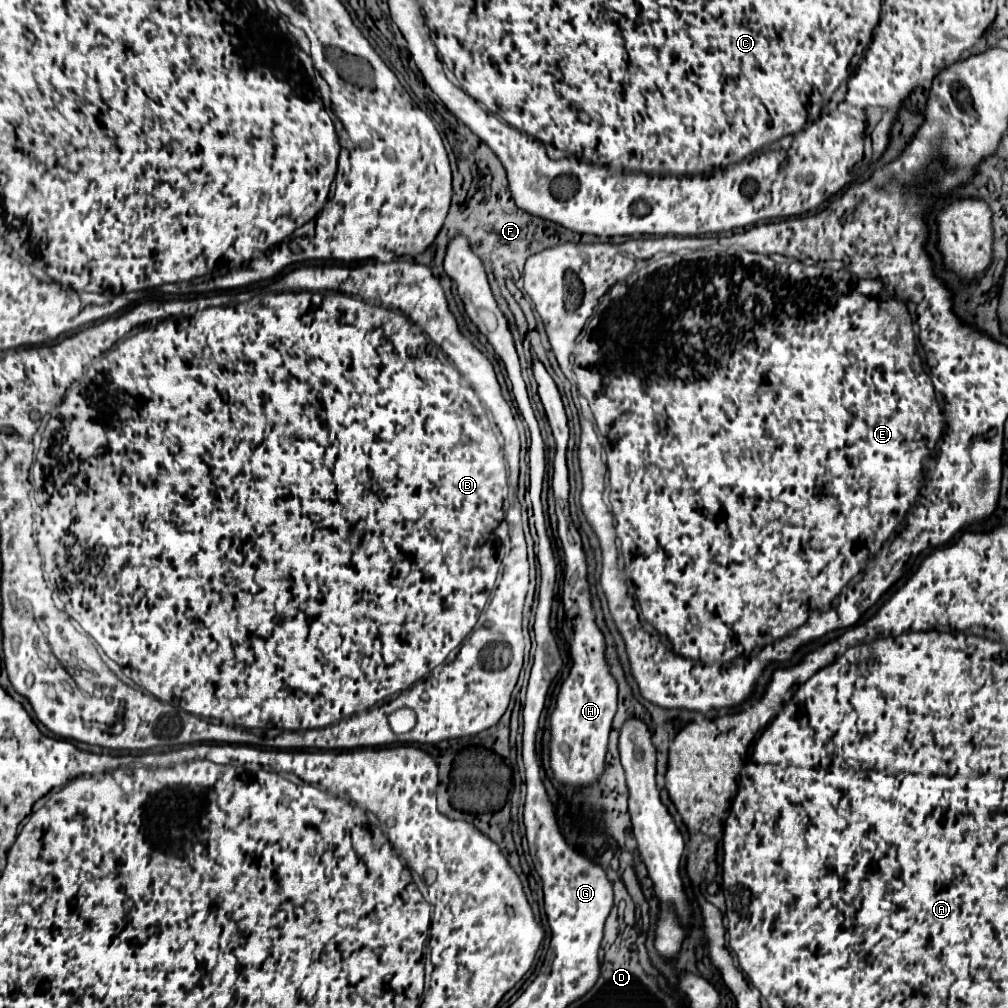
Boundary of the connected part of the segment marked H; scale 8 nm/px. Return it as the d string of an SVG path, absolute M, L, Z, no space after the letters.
M534 360L534 376L538 380L538 394L544 404L548 422L552 426L554 438L556 438L556 458L554 458L554 476L552 476L552 488L554 488L554 502L556 502L556 516L558 516L558 536L564 550L564 594L562 604L564 606L576 606L578 614L574 620L568 620L564 624L564 636L570 644L570 658L572 658L572 672L564 680L556 710L550 716L550 766L558 780L568 782L572 786L582 786L586 782L598 780L604 770L604 756L608 748L608 734L612 730L612 720L616 714L616 680L610 674L610 664L606 660L606 642L604 634L596 626L596 614L590 600L590 586L588 586L588 562L586 552L582 548L582 538L578 530L574 528L574 522L570 518L570 482L568 482L568 466L566 466L566 446L568 446L568 418L566 410L560 398L560 392L552 380L552 376L546 372L546 368Z

